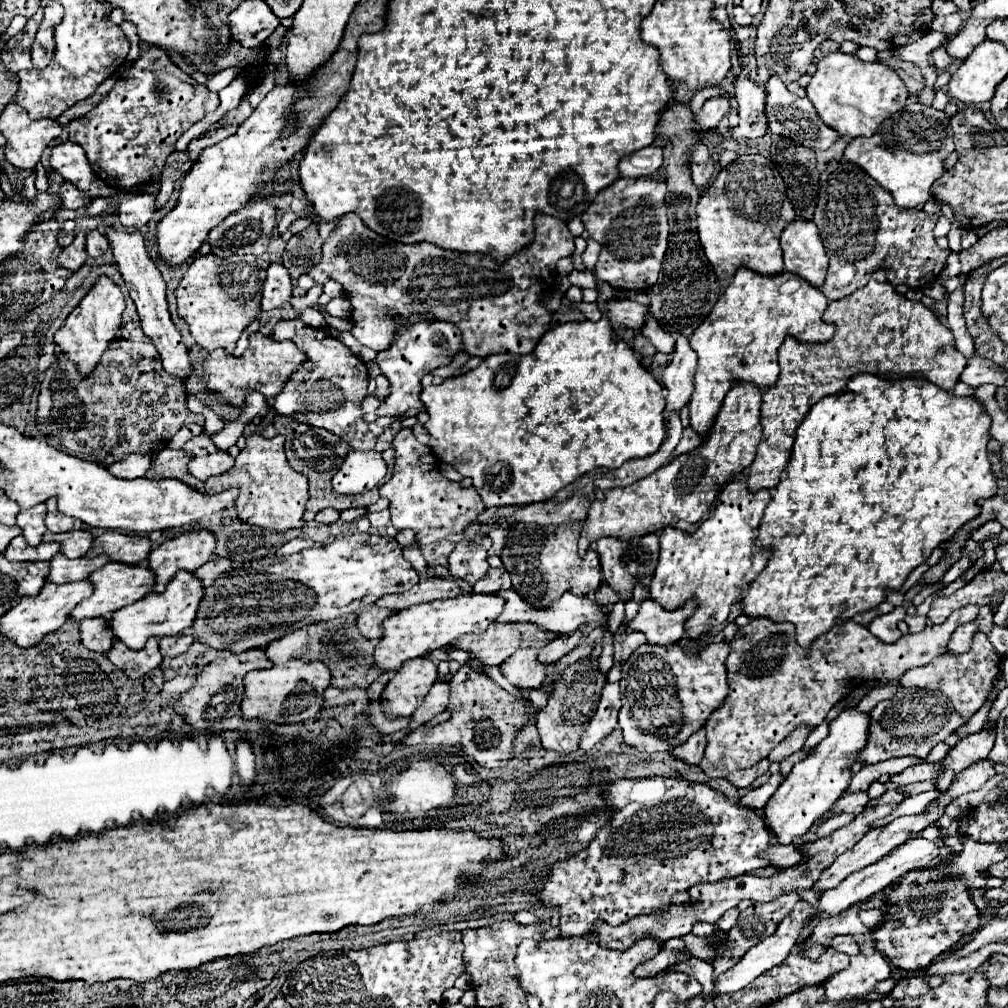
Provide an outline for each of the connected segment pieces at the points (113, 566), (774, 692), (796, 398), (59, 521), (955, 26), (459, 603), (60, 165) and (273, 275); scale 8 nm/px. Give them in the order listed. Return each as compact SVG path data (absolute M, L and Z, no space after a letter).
M107 562L103 568L95 570L89 580L95 584L95 592L93 596L89 596L87 600L79 602L75 606L75 610L71 612L71 618L75 622L81 622L83 618L97 618L97 616L109 616L115 610L133 604L137 600L141 600L143 596L147 596L149 592L153 592L155 586L155 574L147 568L147 566L129 566L129 564L117 564L117 562Z
M965 606L961 610L955 610L943 624L927 624L923 632L917 634L903 634L897 642L885 644L877 636L873 636L865 626L845 620L831 628L831 632L825 632L811 644L811 648L799 648L795 644L795 626L791 622L771 622L767 618L759 618L759 622L751 622L747 626L741 626L731 640L731 650L727 656L727 680L729 680L729 694L727 700L723 700L721 708L711 712L705 730L707 730L707 748L705 756L701 760L701 768L711 778L725 778L735 770L743 770L749 766L755 766L759 760L767 758L769 752L789 734L795 726L807 724L811 730L827 716L827 712L845 698L853 688L867 682L869 678L877 680L897 680L903 676L903 672L929 664L935 656L941 656L947 652L947 644L951 640L951 634L957 626L963 626L965 622L973 622L979 612L979 606Z
M885 268L875 270L867 286L859 288L851 296L845 296L843 300L831 302L823 314L823 320L837 326L835 336L829 342L801 344L789 336L779 348L779 378L775 386L763 390L763 438L757 446L757 456L749 466L747 486L751 492L775 488L779 484L779 476L791 456L795 430L807 410L823 396L845 390L845 380L857 372L899 376L923 372L929 382L951 390L967 364L963 354L955 348L951 330L943 326L921 302L913 302L903 294L897 294L887 280Z
M51 497L47 500L47 518L45 518L45 524L51 532L67 532L73 528L75 520L65 516L65 514L59 514L57 512L57 498Z
M949 14L945 18L939 18L939 26L931 24L931 30L937 30L937 32L941 32L941 34L951 38L961 30L961 24L963 24L963 20L959 18L959 14Z
M461 594L447 600L435 600L427 604L419 604L415 608L407 608L403 612L395 612L389 620L383 622L383 636L375 648L375 666L381 670L399 670L405 660L425 656L427 652L441 648L445 644L455 642L459 636L473 632L485 632L491 622L497 620L503 610L503 598L495 594Z
M67 140L61 144L55 144L51 148L51 168L59 172L65 180L71 180L77 184L77 188L89 192L91 196L109 196L115 194L111 186L95 182L95 172L91 164L87 162L87 156L79 144Z
M269 264L267 278L261 290L261 310L271 310L283 306L291 296L291 276L283 264Z

